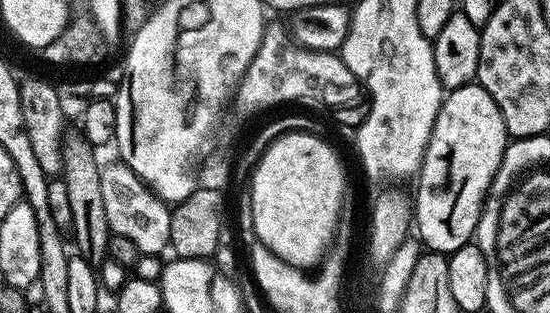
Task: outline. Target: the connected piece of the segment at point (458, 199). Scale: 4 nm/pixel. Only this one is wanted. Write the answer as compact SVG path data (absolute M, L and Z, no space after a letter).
M471 83L449 90L443 96L436 123L432 127L432 135L428 139L422 167L416 174L418 194L412 198L412 221L416 229L418 225L416 237L429 252L449 255L475 240L474 232L482 214L482 205L486 202L486 193L490 190L494 172L502 161L507 144L504 117L500 115L500 109L496 107L492 95L488 95L482 85Z

